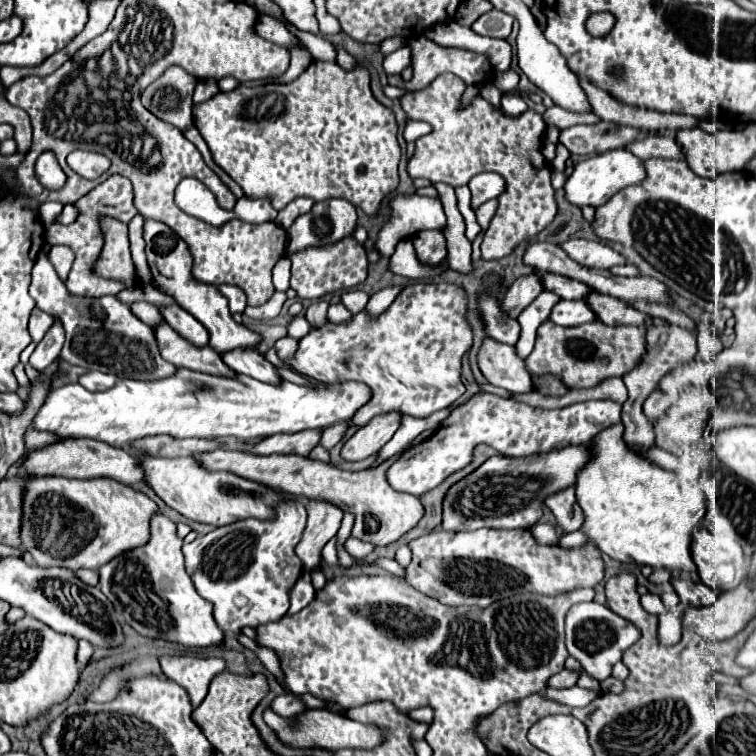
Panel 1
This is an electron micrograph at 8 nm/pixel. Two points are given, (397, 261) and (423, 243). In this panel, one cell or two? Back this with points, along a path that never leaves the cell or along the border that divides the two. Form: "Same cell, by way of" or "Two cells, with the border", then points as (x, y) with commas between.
Two cells, with the border (411, 238), (416, 255), (422, 263), (438, 265), (442, 261), (447, 262)

